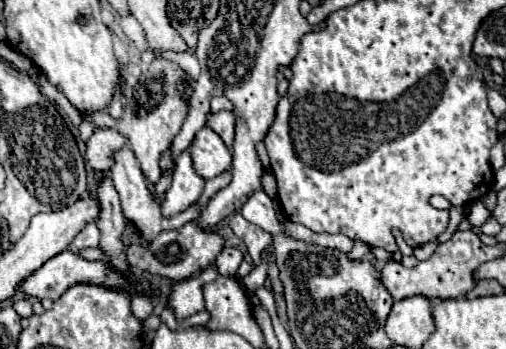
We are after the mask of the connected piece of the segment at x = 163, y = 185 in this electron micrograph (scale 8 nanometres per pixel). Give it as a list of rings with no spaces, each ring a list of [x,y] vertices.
[[[174,168],[164,170],[164,172],[162,172],[162,178],[154,184],[154,192],[152,192],[152,194],[154,194],[158,200],[164,196],[164,192],[166,192],[172,184],[172,170],[174,170]]]

